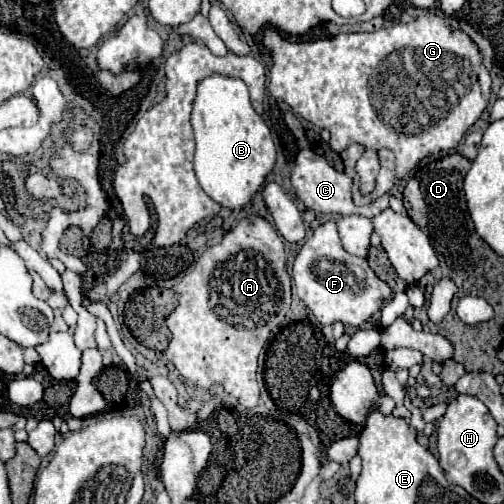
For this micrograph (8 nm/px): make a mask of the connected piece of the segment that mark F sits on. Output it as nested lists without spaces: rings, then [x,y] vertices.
[[[334,221],[320,225],[306,239],[292,265],[292,281],[296,287],[296,295],[308,305],[308,309],[324,327],[338,321],[344,325],[360,327],[374,313],[378,313],[384,301],[392,295],[388,283],[376,277],[366,259],[354,257],[344,251]]]

